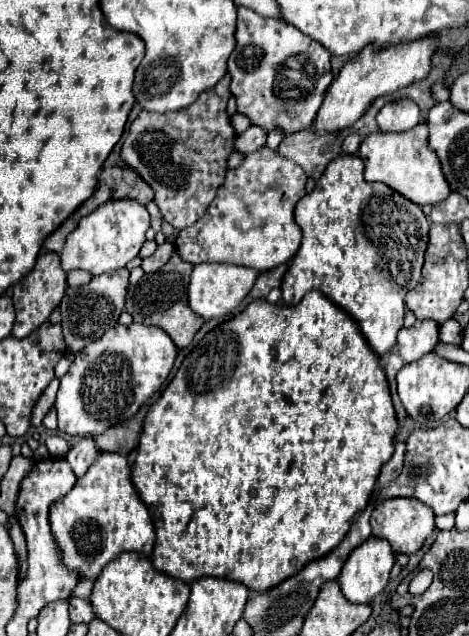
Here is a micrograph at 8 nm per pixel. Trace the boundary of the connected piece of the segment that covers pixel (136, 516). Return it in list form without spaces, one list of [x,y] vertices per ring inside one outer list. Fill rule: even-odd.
[[[100,453],[90,469],[76,481],[72,491],[50,507],[50,527],[62,549],[62,563],[96,579],[102,569],[122,551],[152,553],[156,531],[148,507],[132,485],[132,469],[120,453]]]

